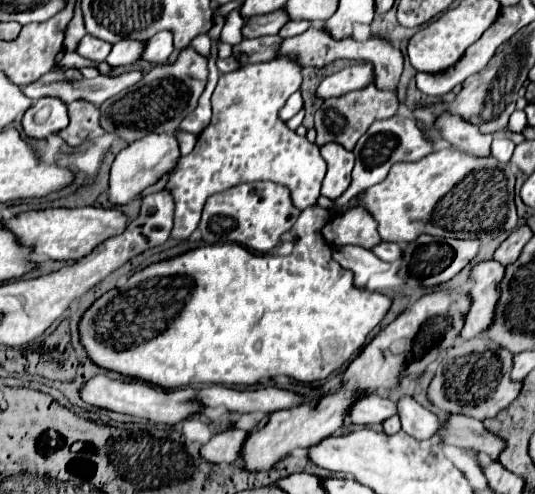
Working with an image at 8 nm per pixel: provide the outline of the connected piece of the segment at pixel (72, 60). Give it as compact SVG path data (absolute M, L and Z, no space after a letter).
M67 52L59 63L54 67L54 70L62 69L66 70L68 68L82 68L82 67L96 67L97 63L91 60L88 60L78 53L69 53Z

